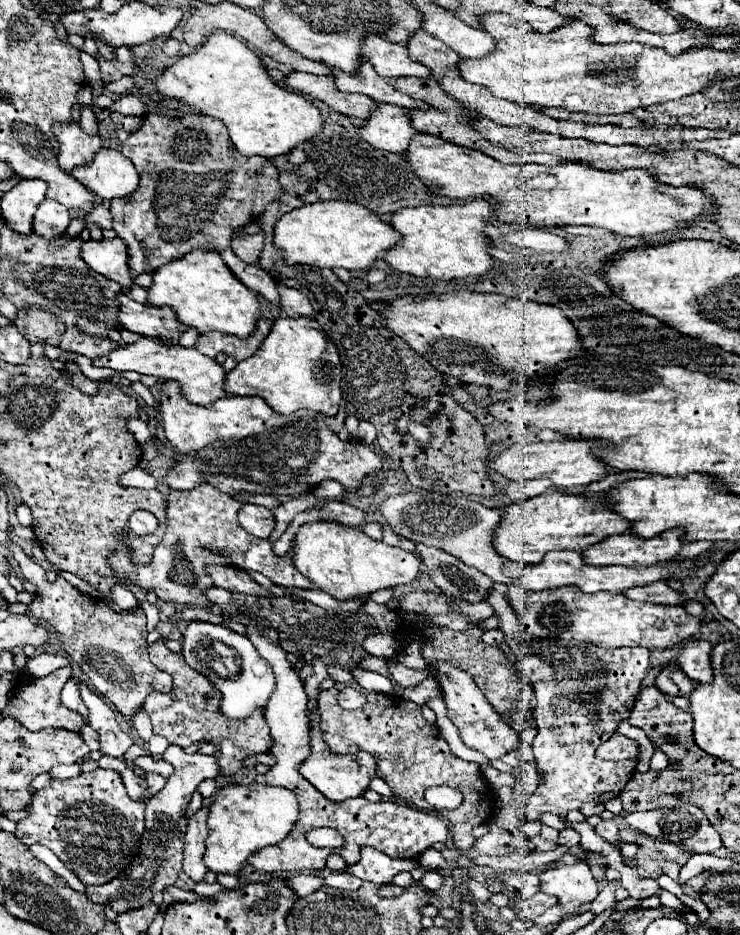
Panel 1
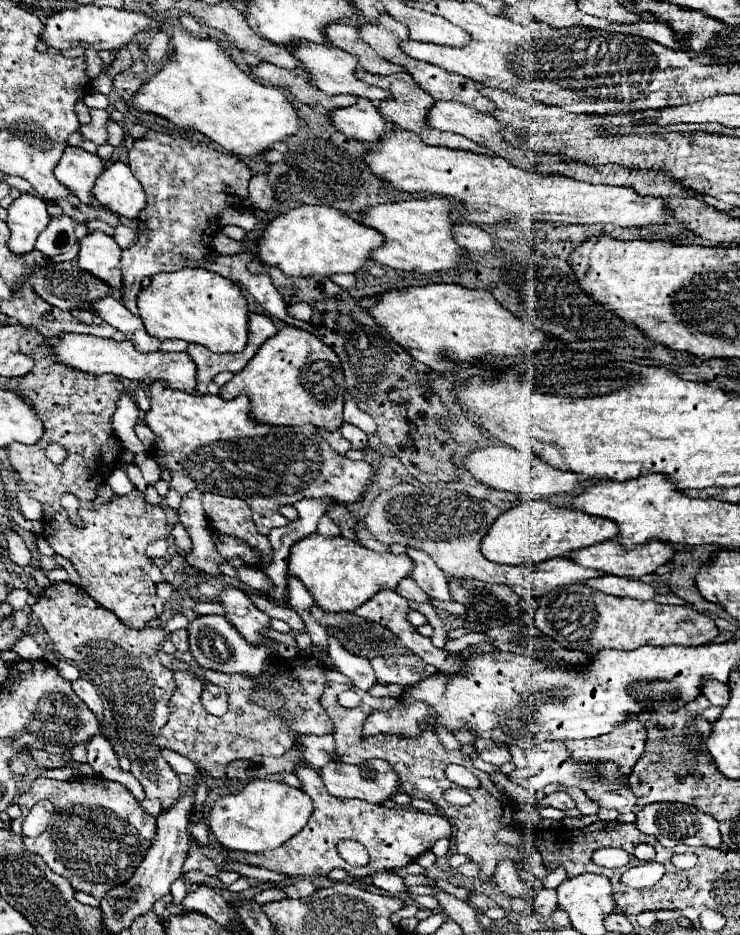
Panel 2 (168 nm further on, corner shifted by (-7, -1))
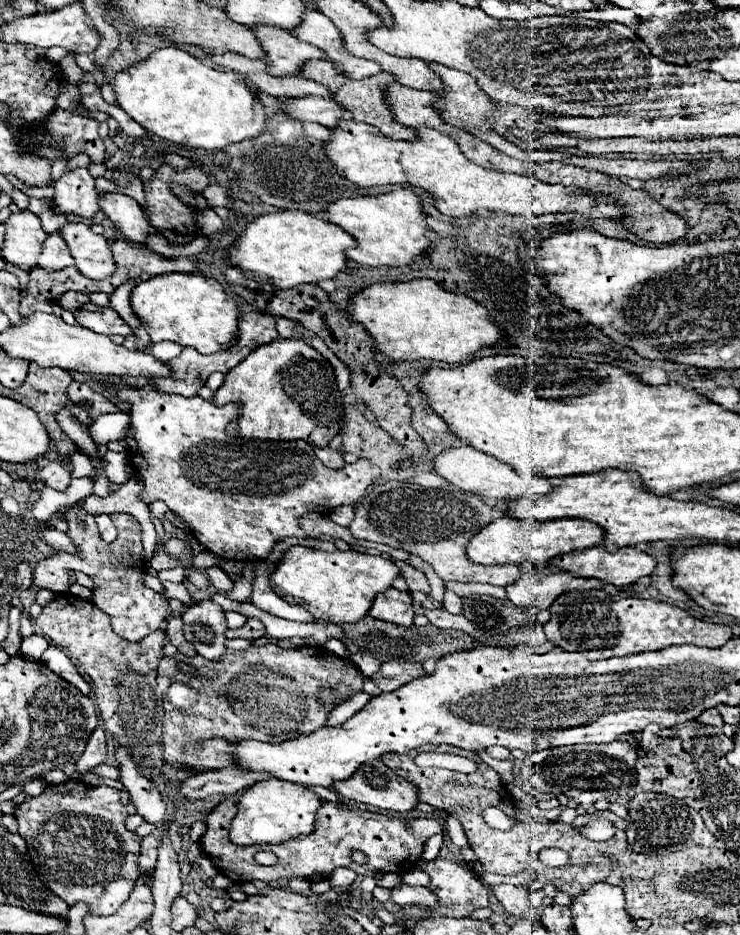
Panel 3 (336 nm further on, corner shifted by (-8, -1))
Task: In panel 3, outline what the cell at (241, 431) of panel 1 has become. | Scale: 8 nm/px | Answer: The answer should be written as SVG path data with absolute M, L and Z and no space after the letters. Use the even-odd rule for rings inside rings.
M152 387L120 391L124 401L132 403L130 431L126 435L128 457L140 479L144 481L142 501L150 503L162 499L174 513L178 513L186 525L196 533L196 539L216 557L232 561L264 561L268 559L274 543L282 537L306 537L298 525L298 517L316 511L326 515L334 507L354 505L380 475L380 469L368 459L344 465L342 469L330 469L314 457L314 445L308 441L246 441L242 437L230 437L226 427L240 413L240 407L228 403L224 407L196 397L178 397L156 391Z

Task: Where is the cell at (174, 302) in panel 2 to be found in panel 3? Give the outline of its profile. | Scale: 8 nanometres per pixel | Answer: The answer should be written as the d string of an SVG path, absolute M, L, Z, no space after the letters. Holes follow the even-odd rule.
M164 273L134 287L130 303L152 343L174 341L182 347L196 347L204 355L230 349L238 341L238 305L224 287L200 273Z

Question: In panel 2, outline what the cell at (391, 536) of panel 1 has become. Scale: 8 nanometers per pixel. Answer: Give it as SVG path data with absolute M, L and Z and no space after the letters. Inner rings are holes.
M407 549L407 555L413 561L413 571L411 577L417 581L417 585L435 599L441 601L449 601L451 593L449 593L449 581L445 577L445 573L441 573L441 569L437 569L437 565L433 565L433 559L427 553L421 553L419 549Z

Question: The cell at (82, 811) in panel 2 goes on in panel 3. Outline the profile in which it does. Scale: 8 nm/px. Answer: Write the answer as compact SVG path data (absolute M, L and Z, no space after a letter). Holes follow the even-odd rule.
M78 781L48 785L42 795L26 797L24 803L16 807L14 815L20 823L18 833L26 839L30 859L34 861L42 881L68 905L86 901L90 913L112 915L128 899L134 881L138 879L140 837L126 829L128 811L122 805L122 791L112 787L90 787Z

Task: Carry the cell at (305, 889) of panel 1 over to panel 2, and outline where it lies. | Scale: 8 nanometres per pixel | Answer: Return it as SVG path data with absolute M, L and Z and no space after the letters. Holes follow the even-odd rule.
M275 885L275 887L267 889L267 891L261 891L261 893L253 895L253 897L251 897L251 901L253 901L253 903L259 903L259 905L261 905L261 903L269 903L269 901L275 901L275 899L283 899L285 895L283 895L281 887L283 887L283 885Z

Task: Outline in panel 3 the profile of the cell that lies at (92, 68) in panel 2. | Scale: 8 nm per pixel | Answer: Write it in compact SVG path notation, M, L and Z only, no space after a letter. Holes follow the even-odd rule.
M68 53L68 55L60 61L60 67L62 67L62 71L64 71L66 81L68 81L68 83L72 83L72 85L78 85L78 83L82 81L82 77L86 75L86 71L78 67L78 63L76 63L74 55L76 55L76 53Z

